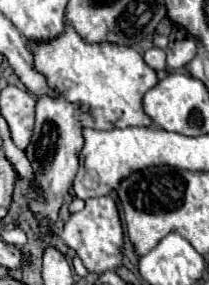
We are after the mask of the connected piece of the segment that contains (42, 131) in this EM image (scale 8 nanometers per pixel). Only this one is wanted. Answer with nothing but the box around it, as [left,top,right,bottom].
[26,24,158,222]

